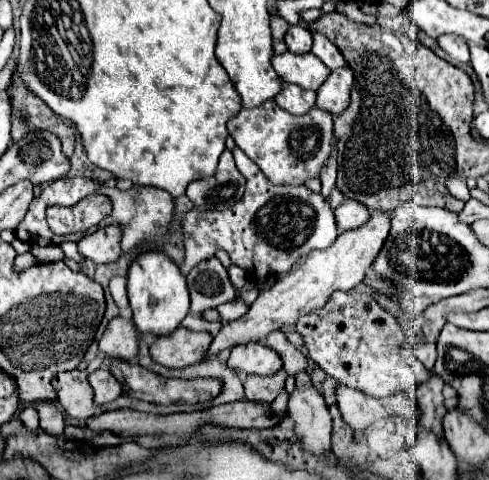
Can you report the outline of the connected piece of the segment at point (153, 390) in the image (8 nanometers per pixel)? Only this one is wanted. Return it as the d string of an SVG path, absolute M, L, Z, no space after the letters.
M112 359L112 373L126 387L130 397L148 401L148 403L156 403L156 405L170 405L170 403L178 403L178 401L206 403L206 401L218 397L218 393L222 391L222 383L218 379L166 379L140 365L130 365L120 359Z

